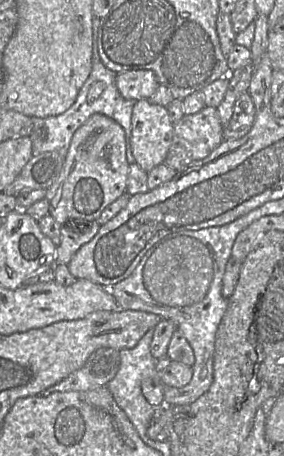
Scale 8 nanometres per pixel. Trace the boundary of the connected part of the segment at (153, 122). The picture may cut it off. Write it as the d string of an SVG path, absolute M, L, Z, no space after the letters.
M148 99L135 101L131 117L131 150L135 162L146 172L164 163L172 142L173 126L167 107L151 103Z

